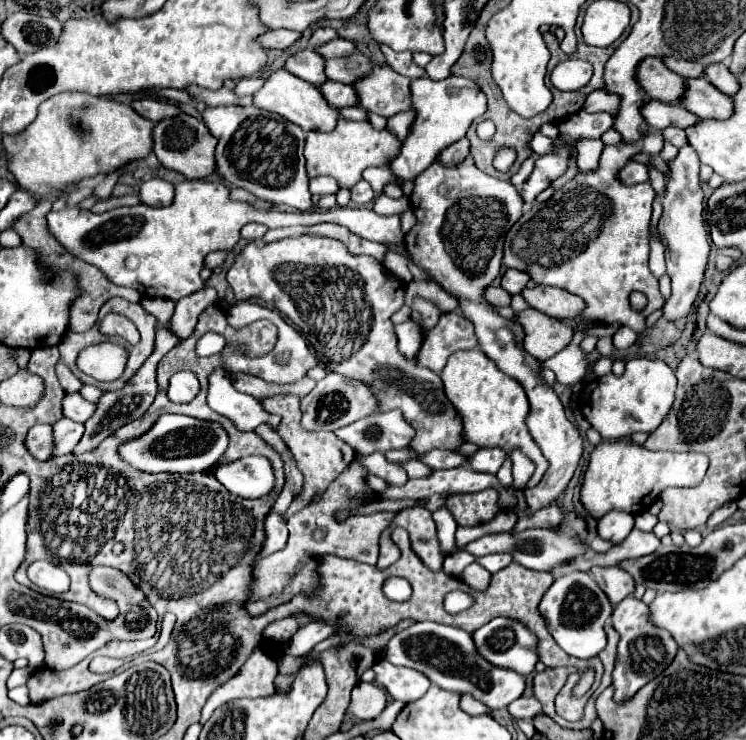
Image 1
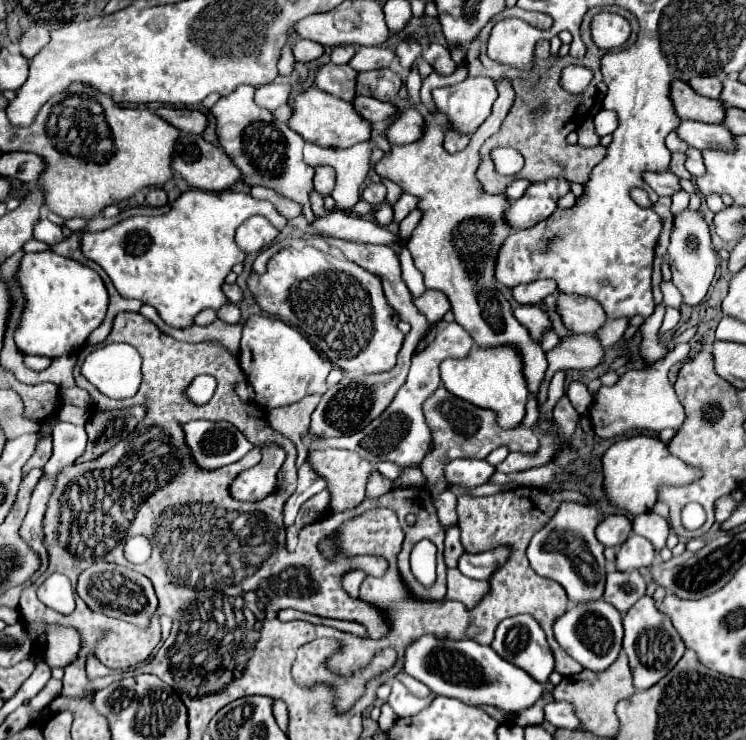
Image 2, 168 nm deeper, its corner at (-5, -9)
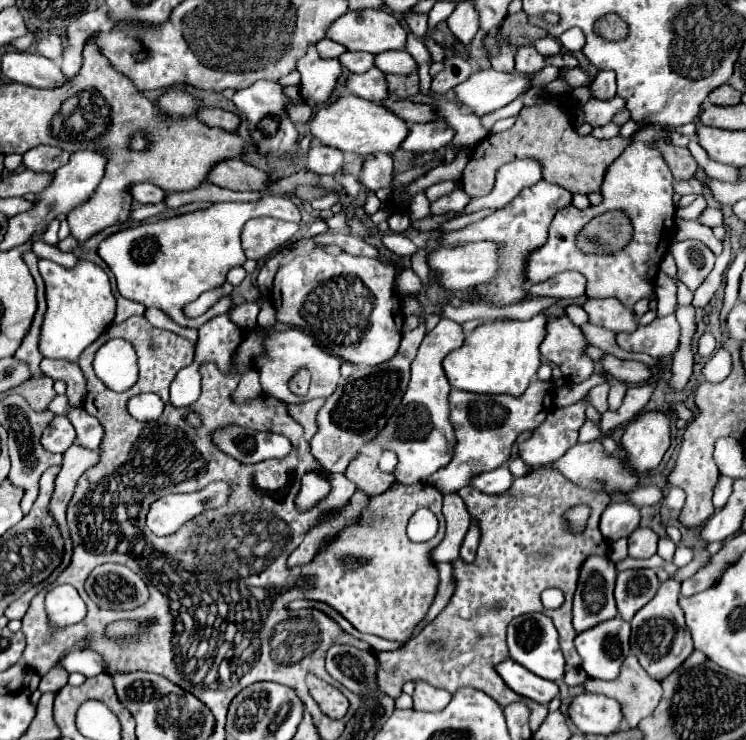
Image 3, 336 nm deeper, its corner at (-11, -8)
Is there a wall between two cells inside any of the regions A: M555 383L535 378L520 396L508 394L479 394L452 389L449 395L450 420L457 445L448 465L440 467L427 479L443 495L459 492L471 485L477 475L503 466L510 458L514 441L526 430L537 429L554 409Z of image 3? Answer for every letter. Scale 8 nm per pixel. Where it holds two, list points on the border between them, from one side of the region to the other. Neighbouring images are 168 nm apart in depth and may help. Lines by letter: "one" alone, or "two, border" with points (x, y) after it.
A: one

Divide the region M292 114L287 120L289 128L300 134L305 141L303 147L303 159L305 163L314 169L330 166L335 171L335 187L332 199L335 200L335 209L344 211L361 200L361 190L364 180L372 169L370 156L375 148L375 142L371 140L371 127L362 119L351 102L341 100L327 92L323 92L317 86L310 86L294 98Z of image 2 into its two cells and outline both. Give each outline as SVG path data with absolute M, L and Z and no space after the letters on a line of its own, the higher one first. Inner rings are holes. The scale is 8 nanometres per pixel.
M317 86L306 88L294 98L293 102L292 114L287 123L289 128L300 134L305 142L312 142L325 148L345 149L371 140L372 125L357 114L351 102L327 94Z
M366 140L359 144L354 144L350 148L334 149L318 146L312 142L305 142L303 147L303 159L305 163L314 169L318 167L330 166L335 171L335 187L332 192L332 199L335 200L335 209L344 211L351 209L352 206L361 200L361 190L364 187L364 180L368 176L368 172L372 169L370 164L370 156L375 148L375 142Z

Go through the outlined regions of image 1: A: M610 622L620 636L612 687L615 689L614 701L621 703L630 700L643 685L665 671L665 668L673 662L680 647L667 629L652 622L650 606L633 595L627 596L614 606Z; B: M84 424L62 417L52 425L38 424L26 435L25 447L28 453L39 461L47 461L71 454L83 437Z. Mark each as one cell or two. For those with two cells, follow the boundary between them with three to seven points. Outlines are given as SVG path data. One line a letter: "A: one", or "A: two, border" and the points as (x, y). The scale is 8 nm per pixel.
A: one
B: two, border (52, 426), (52, 442), (52, 457)

